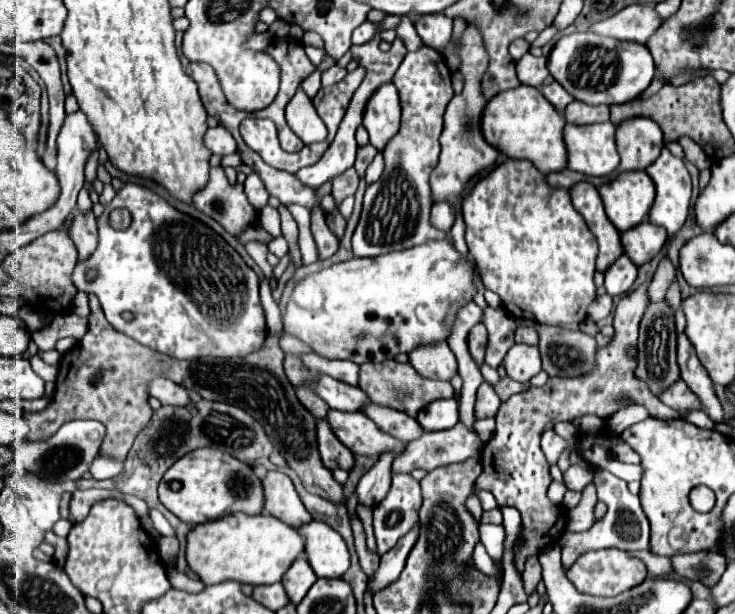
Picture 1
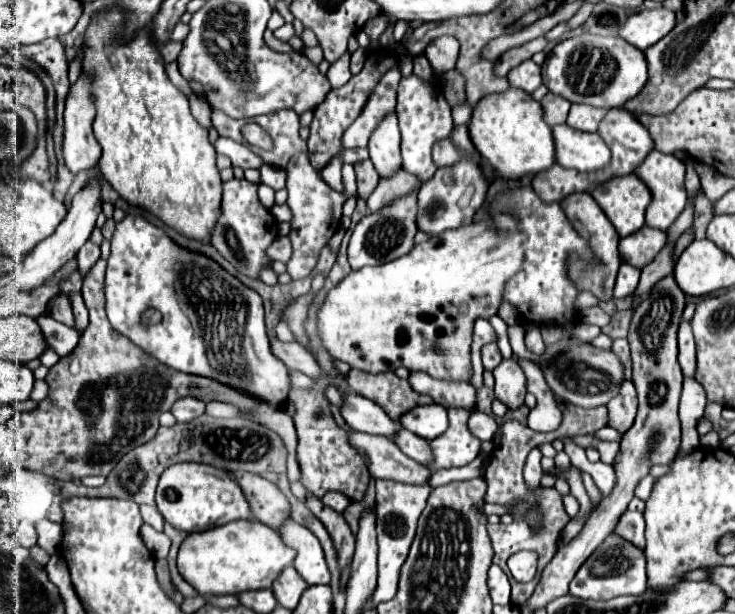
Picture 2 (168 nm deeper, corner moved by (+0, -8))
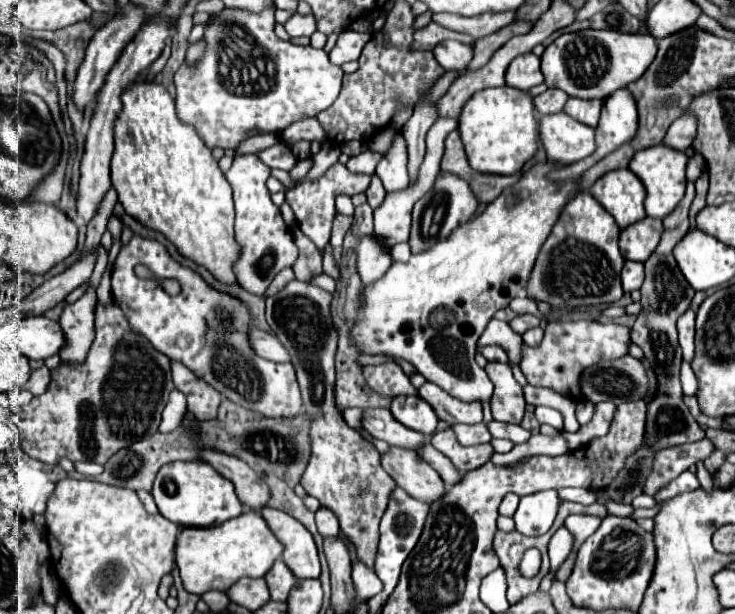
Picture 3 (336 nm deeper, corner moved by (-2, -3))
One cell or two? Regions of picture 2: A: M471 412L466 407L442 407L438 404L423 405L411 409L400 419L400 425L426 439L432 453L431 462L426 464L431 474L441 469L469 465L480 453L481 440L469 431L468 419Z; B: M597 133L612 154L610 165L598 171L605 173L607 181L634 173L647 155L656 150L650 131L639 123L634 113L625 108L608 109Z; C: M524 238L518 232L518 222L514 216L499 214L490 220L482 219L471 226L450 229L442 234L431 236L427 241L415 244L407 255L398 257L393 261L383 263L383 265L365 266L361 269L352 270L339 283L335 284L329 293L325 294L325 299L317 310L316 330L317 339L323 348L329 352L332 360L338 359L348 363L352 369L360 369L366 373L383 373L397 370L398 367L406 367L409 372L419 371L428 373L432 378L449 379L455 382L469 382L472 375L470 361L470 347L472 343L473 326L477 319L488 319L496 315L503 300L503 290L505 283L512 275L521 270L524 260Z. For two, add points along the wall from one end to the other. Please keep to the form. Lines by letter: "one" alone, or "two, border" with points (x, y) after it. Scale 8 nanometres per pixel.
A: two, border (447, 408), (449, 424), (441, 434), (438, 434), (430, 442)
B: one
C: one

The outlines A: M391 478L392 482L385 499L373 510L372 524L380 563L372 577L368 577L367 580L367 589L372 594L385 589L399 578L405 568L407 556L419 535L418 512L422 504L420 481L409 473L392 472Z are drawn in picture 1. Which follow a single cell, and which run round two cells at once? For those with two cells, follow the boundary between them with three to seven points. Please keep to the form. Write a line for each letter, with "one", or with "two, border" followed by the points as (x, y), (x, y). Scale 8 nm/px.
A: two, border (416, 526), (398, 541), (380, 555)

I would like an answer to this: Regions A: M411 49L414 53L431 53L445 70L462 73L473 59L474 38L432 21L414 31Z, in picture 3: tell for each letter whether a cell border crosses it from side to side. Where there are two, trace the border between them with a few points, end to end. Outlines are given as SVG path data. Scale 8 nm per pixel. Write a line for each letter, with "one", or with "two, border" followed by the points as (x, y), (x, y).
A: two, border (473, 45), (456, 39), (445, 39), (440, 41), (431, 52)

